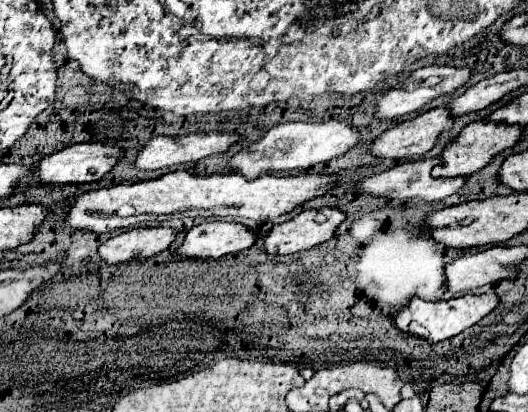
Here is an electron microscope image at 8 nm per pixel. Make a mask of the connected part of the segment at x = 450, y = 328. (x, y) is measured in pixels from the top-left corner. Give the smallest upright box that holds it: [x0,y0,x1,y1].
[394,294,500,344]

